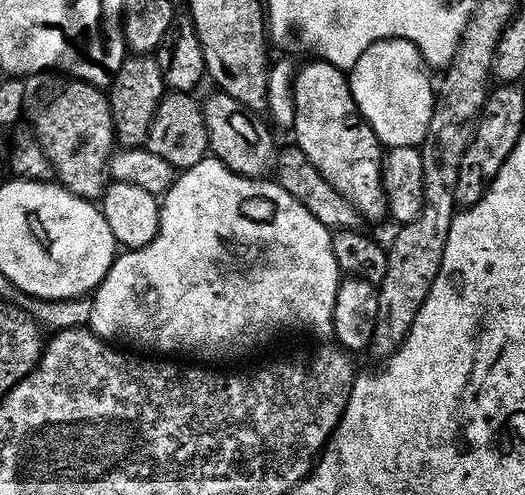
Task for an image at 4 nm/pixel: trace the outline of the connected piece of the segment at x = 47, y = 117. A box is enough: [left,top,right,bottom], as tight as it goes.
[26,73,117,201]

